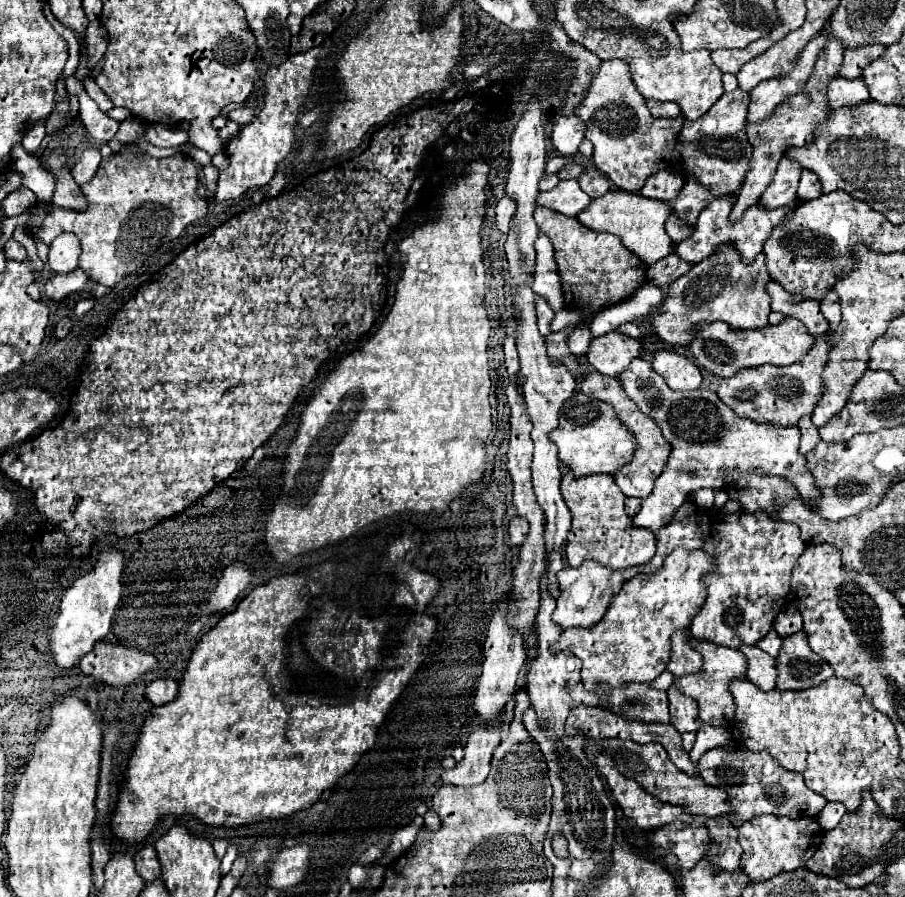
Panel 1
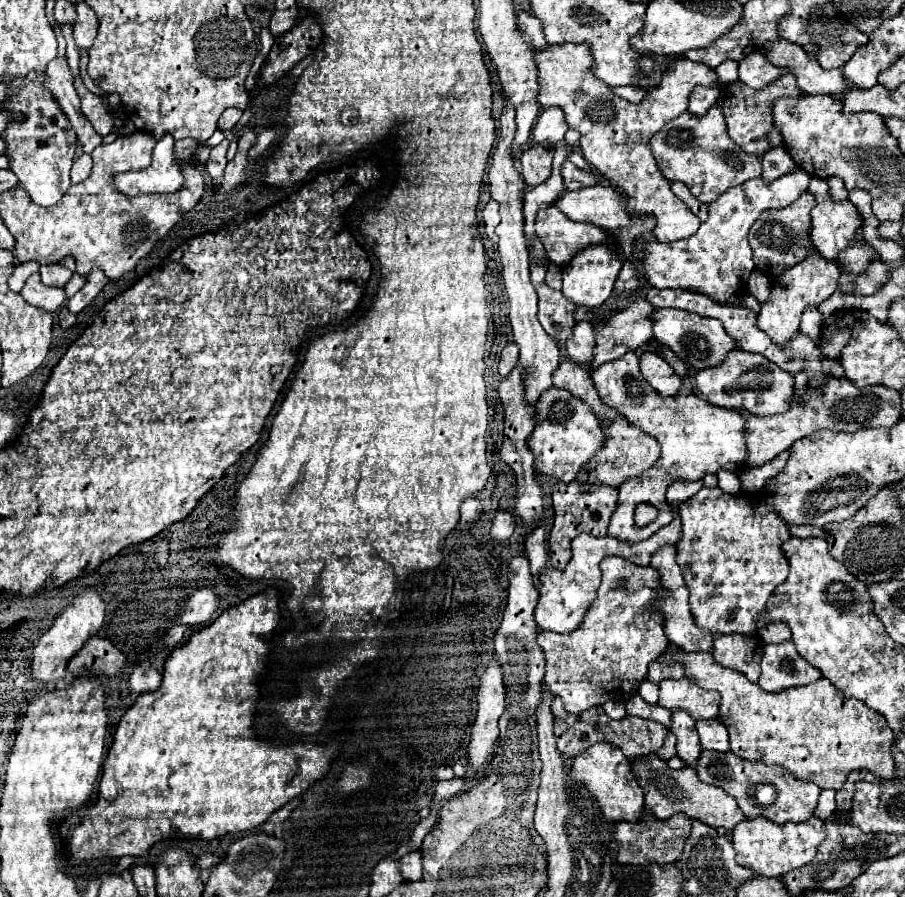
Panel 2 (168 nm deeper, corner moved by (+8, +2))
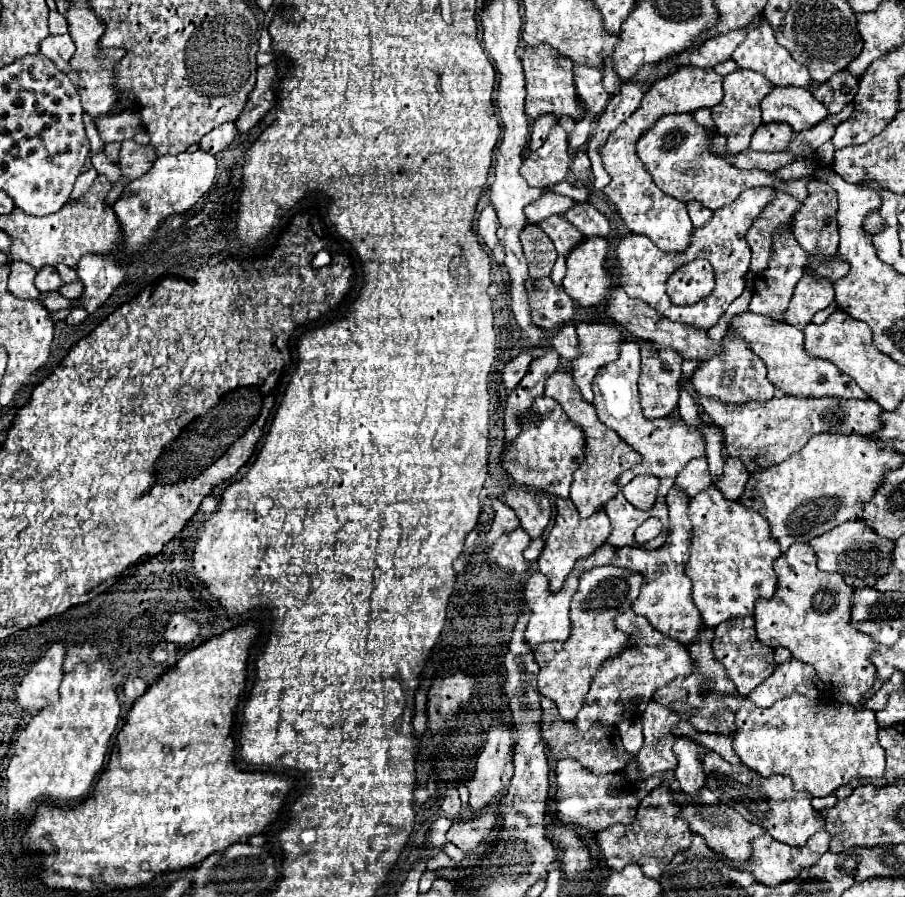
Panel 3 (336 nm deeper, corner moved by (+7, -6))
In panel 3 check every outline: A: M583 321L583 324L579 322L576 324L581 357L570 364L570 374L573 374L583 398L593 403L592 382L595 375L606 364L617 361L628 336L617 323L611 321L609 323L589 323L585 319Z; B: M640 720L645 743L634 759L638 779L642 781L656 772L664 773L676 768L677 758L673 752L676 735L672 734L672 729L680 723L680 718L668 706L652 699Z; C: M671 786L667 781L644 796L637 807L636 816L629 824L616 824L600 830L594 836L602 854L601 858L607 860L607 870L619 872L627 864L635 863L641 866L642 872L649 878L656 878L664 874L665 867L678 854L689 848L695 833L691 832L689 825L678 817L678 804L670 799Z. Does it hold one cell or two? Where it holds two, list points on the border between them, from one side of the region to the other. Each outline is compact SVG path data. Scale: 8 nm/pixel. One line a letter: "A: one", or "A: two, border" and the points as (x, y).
A: one
B: one
C: one

